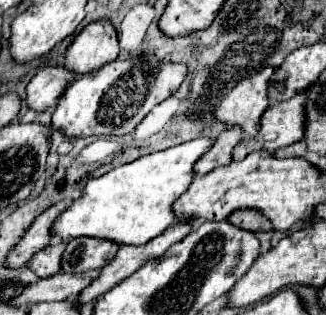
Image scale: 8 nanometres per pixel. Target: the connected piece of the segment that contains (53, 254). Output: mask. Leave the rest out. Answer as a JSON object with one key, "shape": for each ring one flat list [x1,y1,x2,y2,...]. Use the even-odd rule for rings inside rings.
{"shape":[[50,241,48,247,44,247,32,255,32,259,28,261,28,269,32,269,38,277,50,277,50,275,58,273,64,247,66,245,62,241]]}

